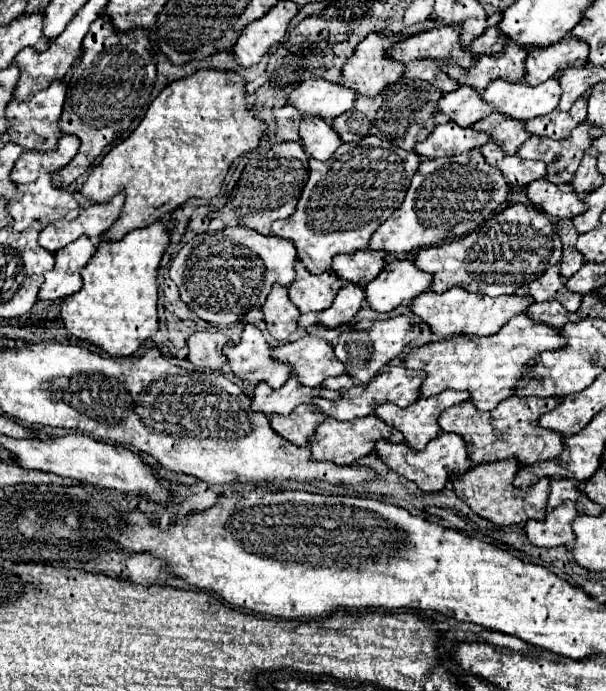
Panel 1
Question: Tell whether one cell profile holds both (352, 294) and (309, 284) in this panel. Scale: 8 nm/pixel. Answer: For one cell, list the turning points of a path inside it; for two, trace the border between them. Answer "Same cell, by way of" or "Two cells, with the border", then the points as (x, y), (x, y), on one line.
Two cells, with the border (320, 312), (332, 305), (340, 287), (345, 285), (345, 282)

